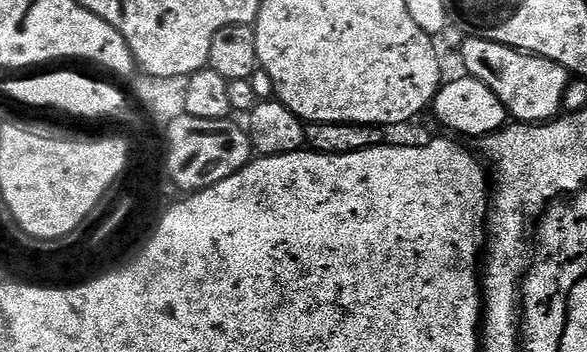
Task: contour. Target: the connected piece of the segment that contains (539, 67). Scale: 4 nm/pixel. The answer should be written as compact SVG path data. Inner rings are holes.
M468 37L463 41L465 43L460 47L460 59L464 62L463 70L478 81L485 83L485 85L490 85L490 89L494 89L494 94L498 96L498 101L502 101L502 105L506 105L509 116L511 116L515 122L546 123L561 114L564 106L566 85L570 78L565 67L558 65L554 61L550 61L546 57L527 55L524 51L507 47L501 43L495 43L489 39Z

